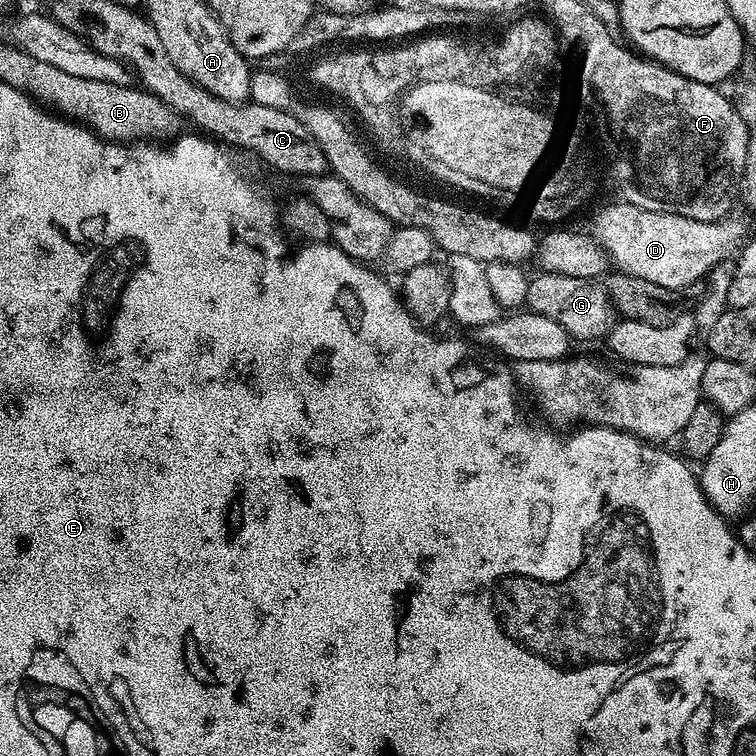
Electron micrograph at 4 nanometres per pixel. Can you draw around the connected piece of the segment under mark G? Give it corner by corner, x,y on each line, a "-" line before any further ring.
541,271
540,276
533,275
528,282
527,307
546,318
554,318
558,326
566,330
573,341
603,341
612,329
614,309
609,290
599,279
566,278
562,274

